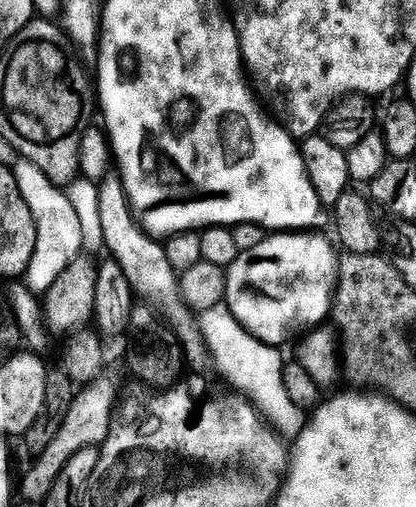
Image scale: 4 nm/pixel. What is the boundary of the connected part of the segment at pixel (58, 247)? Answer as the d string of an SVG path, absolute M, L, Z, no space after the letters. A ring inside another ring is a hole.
M30 171L27 177L28 181L23 181L23 183L18 185L27 210L33 218L35 216L38 219L50 221L43 243L41 240L34 264L26 273L26 281L31 291L42 293L61 275L69 263L81 254L83 250L83 235L78 214L74 211L67 194L43 175L37 175L35 172Z

